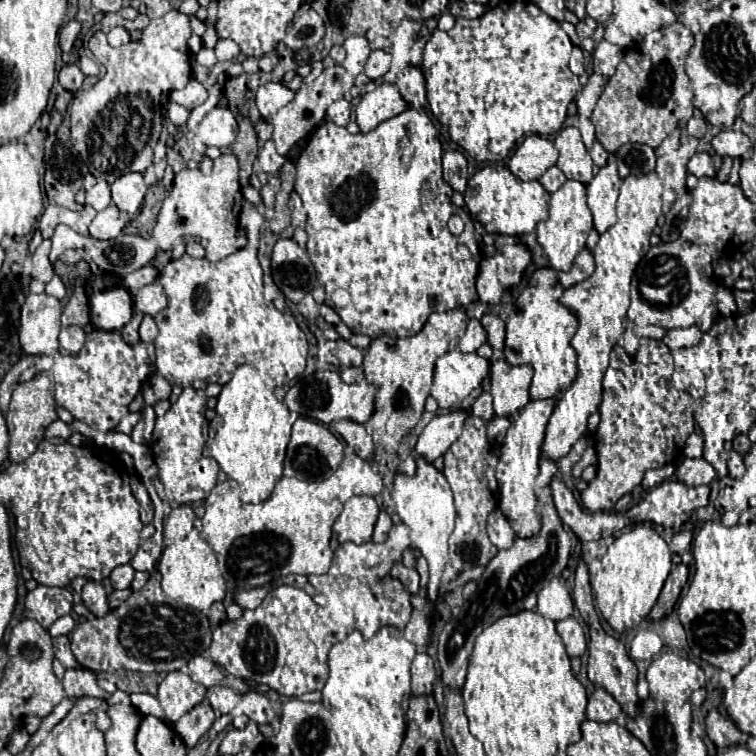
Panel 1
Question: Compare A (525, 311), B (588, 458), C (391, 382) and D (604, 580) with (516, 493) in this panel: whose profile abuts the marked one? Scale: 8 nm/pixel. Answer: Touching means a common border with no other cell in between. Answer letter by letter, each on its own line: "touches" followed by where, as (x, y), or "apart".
A: touches (542, 399)
B: apart
C: apart
D: apart

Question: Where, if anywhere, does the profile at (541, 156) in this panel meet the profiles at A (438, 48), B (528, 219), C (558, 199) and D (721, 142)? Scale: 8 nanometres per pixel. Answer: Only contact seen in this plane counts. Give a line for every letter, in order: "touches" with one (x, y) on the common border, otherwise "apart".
A: touches (524, 137)
B: touches (517, 176)
C: apart
D: apart

